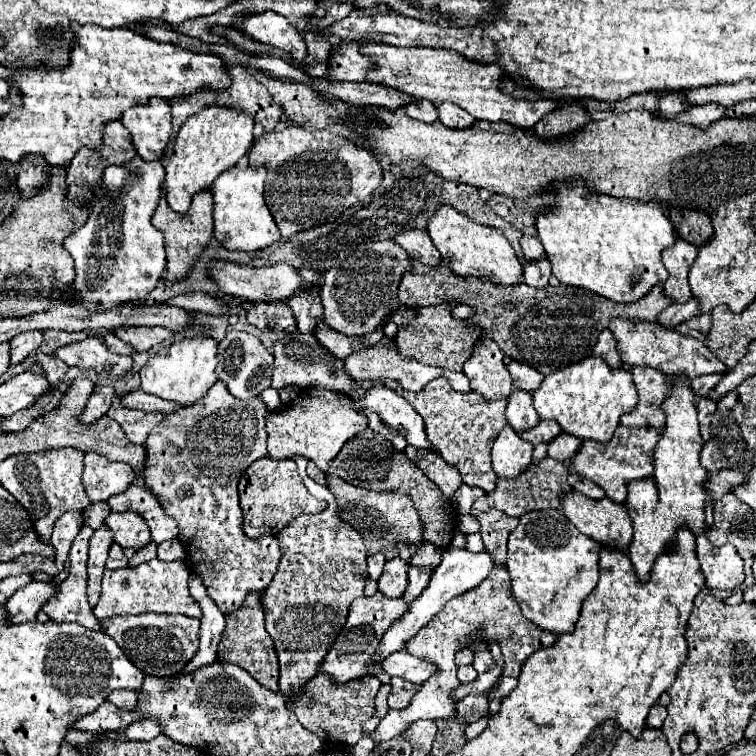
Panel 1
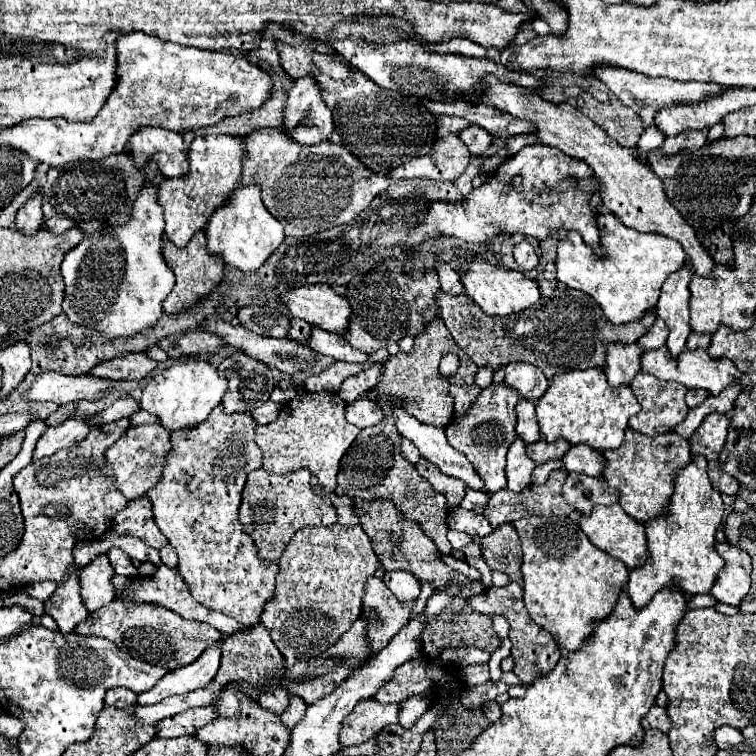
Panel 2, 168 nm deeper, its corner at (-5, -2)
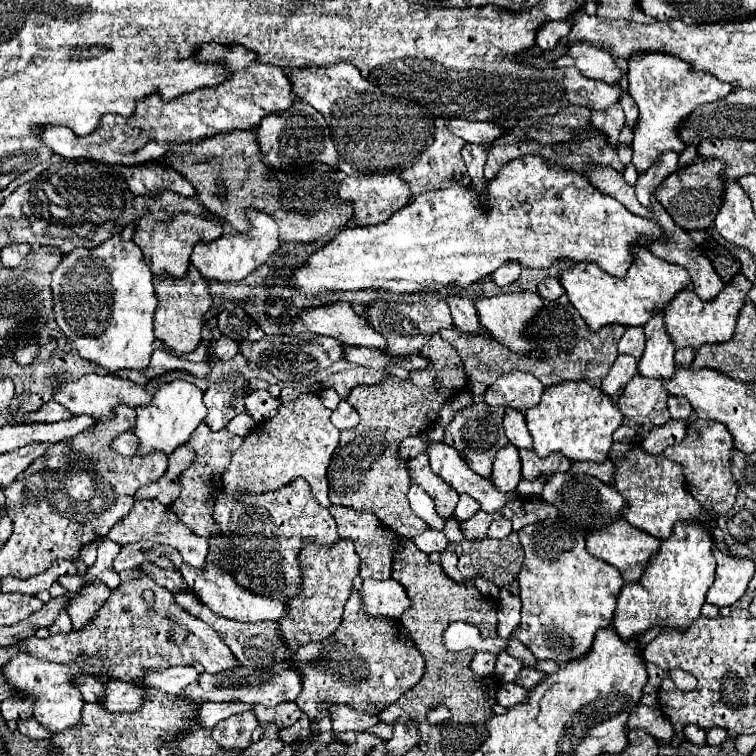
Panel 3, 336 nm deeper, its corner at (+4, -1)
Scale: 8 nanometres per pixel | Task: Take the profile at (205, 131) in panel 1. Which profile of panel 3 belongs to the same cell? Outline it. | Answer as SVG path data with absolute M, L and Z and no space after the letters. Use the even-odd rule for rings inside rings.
M142 216L142 220L136 224L136 232L132 240L140 246L146 258L146 264L150 266L156 278L172 276L174 280L180 280L188 272L192 248L200 242L212 242L220 238L222 232L224 232L222 224L212 224L212 220L200 220L196 216L176 216L172 224L156 224L150 216Z

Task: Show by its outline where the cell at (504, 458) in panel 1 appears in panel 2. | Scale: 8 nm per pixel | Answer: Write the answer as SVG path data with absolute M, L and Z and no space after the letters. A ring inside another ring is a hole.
M517 437L507 451L507 467L505 467L505 475L509 483L507 487L515 493L529 487L533 469L535 469L535 461L529 459L529 455L525 453L525 441Z

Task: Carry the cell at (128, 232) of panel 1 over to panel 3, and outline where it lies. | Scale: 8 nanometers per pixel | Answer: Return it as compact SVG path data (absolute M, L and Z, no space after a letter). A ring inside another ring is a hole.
M126 226L124 232L106 240L100 248L74 248L52 272L54 316L58 326L76 344L84 360L104 368L108 374L148 368L154 352L154 276L140 248L132 244L132 232L134 226Z

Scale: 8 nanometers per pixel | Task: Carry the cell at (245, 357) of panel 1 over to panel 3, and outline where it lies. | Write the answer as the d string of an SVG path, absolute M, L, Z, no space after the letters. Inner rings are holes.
M234 376L226 384L212 384L204 392L204 404L208 408L208 416L204 418L206 426L216 432L226 428L226 424L244 412L244 388L248 386L242 376Z

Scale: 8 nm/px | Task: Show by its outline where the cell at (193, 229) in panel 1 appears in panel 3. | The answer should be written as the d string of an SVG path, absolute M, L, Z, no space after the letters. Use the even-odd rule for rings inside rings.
M188 268L188 274L182 280L156 280L154 294L158 298L158 306L154 312L154 336L170 350L178 354L190 354L202 340L204 314L212 306L212 298L208 294L208 282L196 272L196 268Z

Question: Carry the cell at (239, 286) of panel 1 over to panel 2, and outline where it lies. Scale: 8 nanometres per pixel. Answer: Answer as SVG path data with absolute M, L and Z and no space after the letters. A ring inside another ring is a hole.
M325 283L289 287L279 293L279 301L291 311L291 317L299 317L333 333L345 331L349 303Z

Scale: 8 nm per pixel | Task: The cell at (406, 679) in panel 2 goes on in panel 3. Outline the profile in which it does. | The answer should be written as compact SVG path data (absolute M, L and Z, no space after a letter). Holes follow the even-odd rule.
M358 592L350 594L340 628L322 642L300 646L290 656L290 662L302 678L302 692L296 704L308 714L314 734L330 730L330 708L334 704L346 704L356 712L376 716L414 688L424 674L424 658L402 622L386 616L364 616Z

